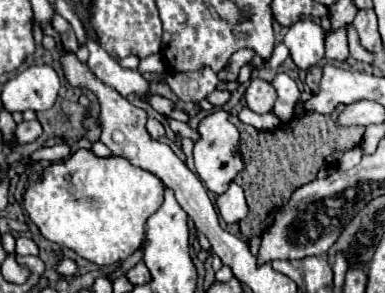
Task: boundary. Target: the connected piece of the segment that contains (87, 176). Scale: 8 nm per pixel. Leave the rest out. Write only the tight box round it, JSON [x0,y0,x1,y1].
[24,148,164,266]

